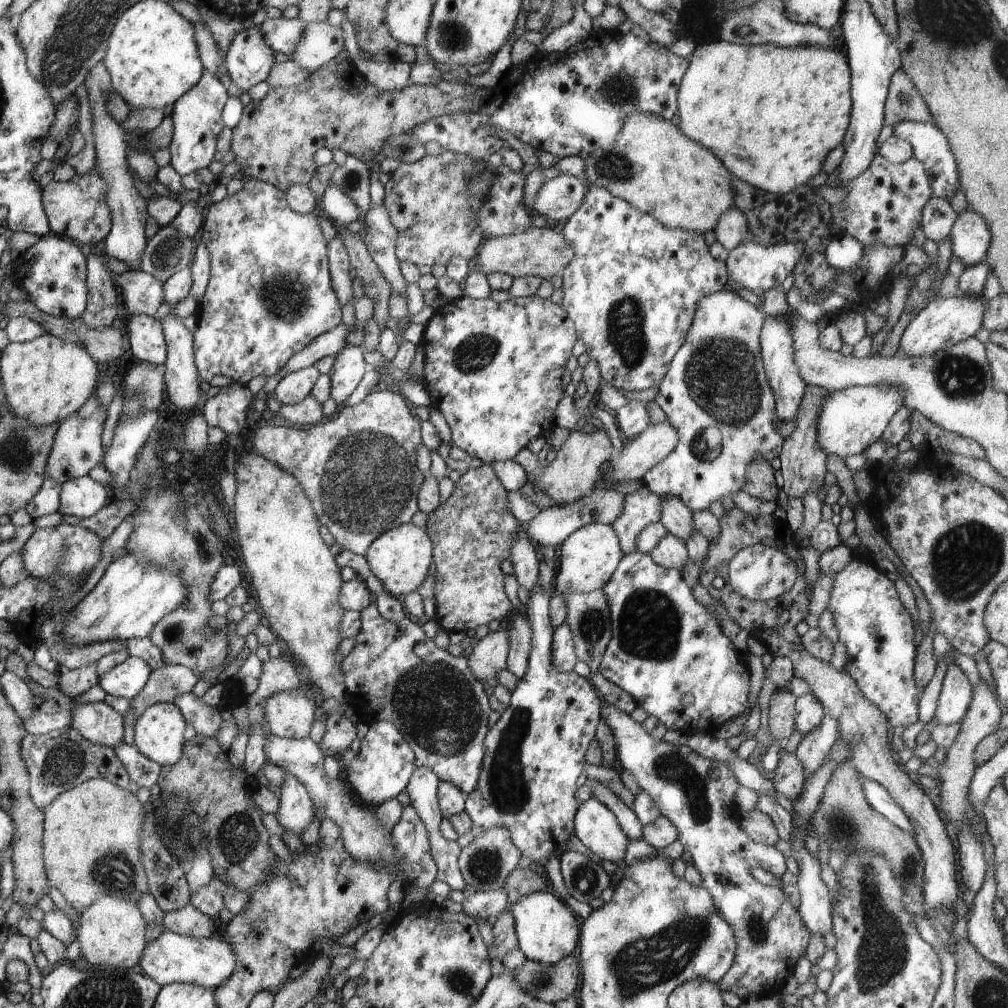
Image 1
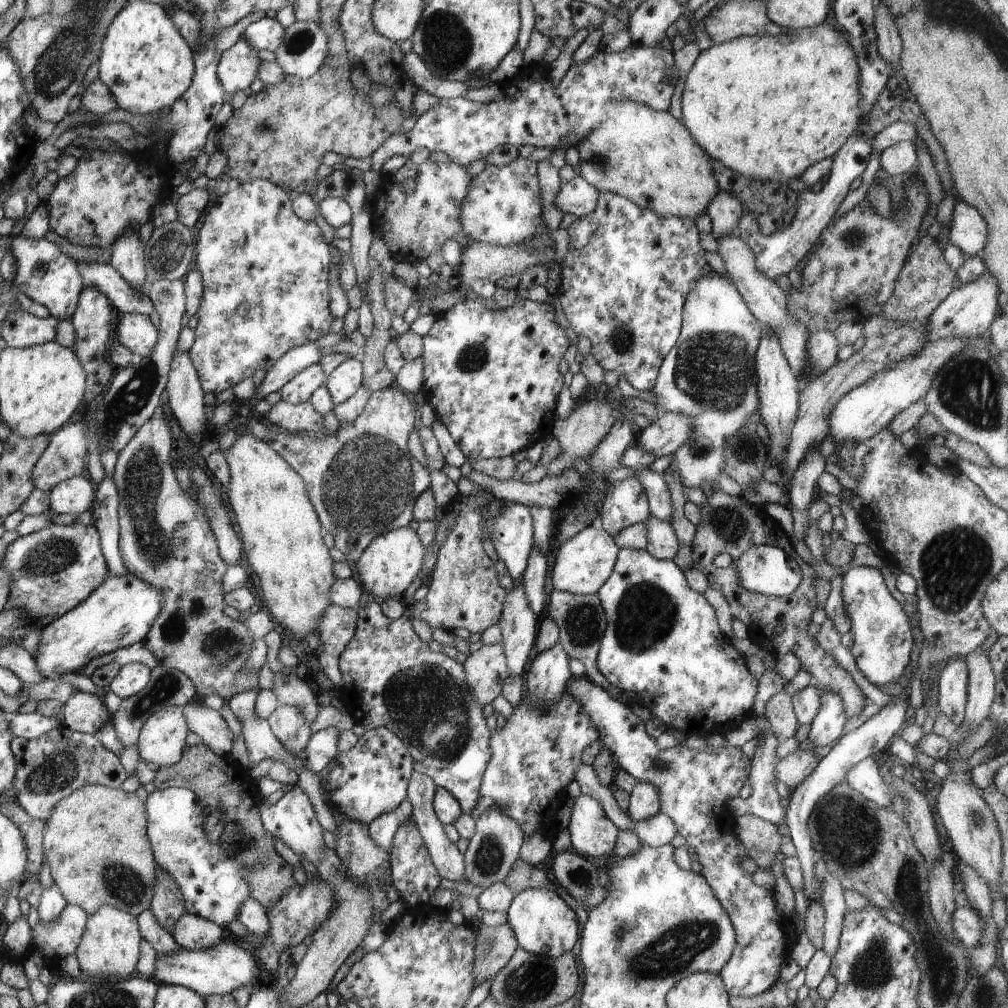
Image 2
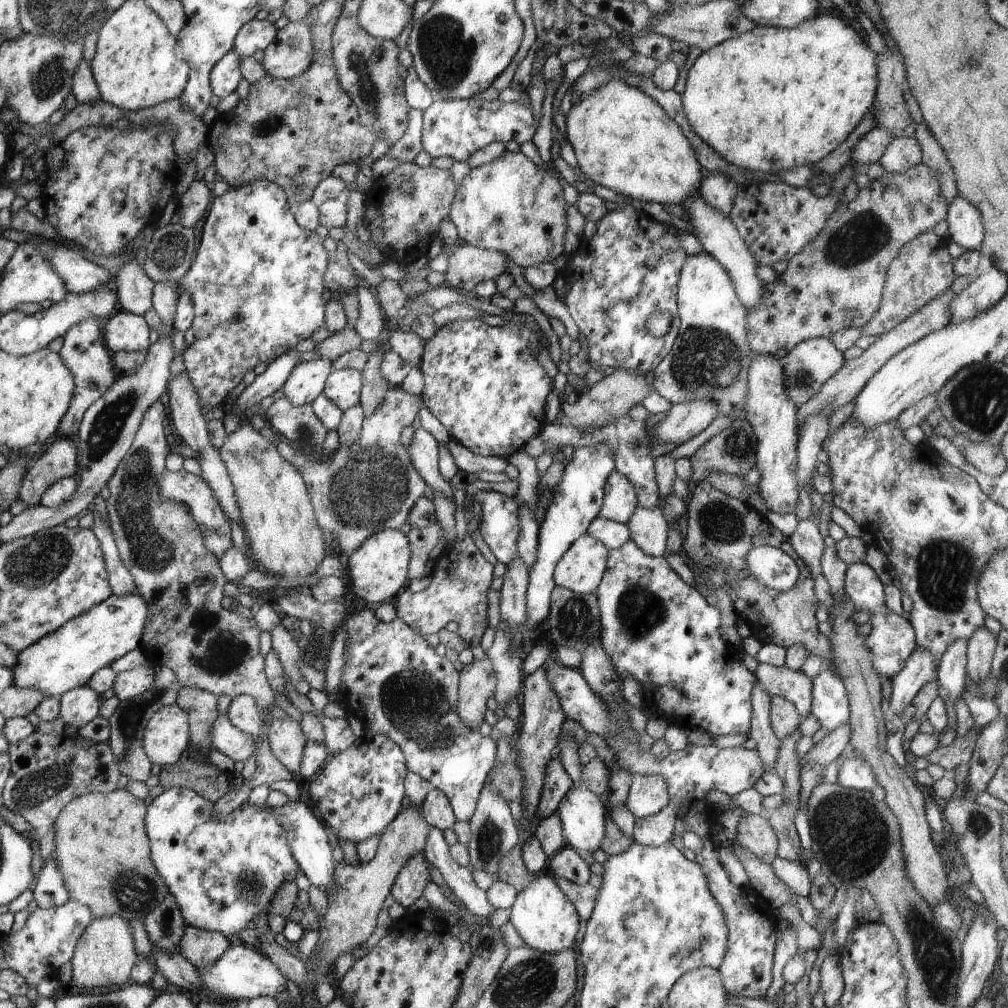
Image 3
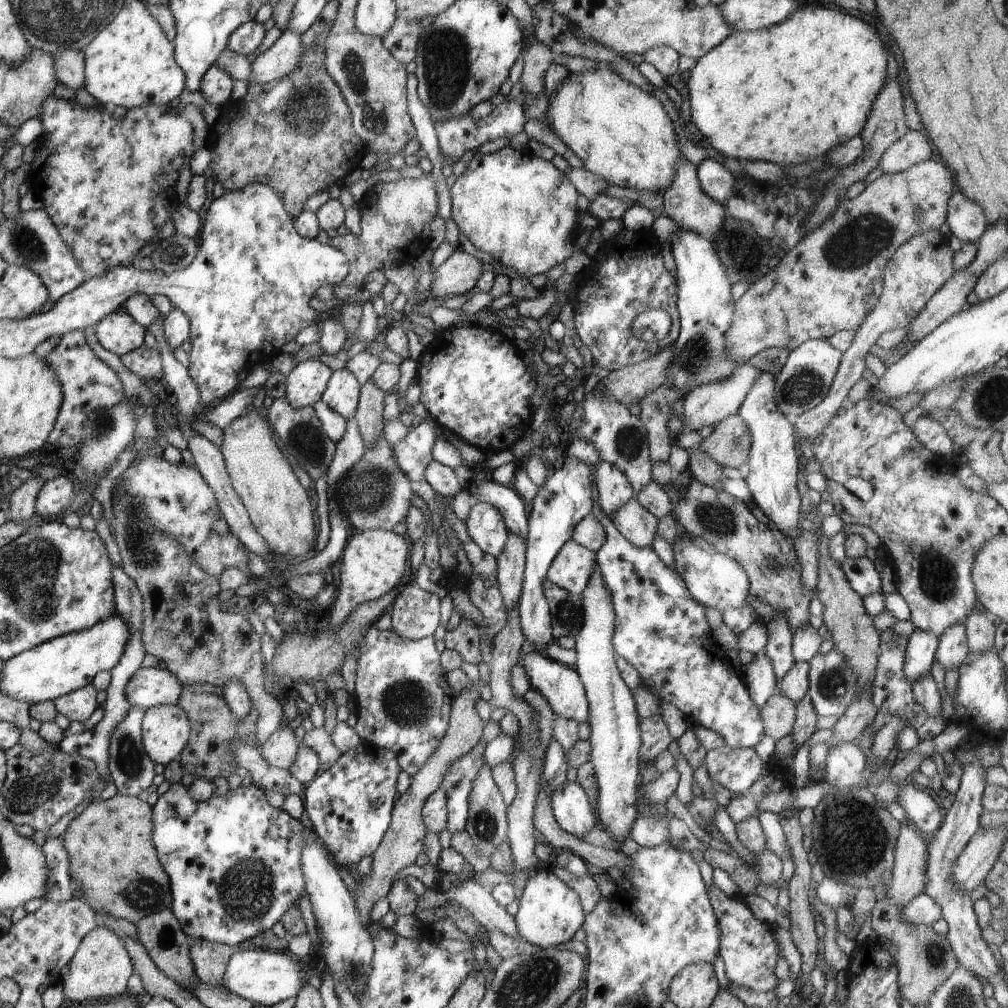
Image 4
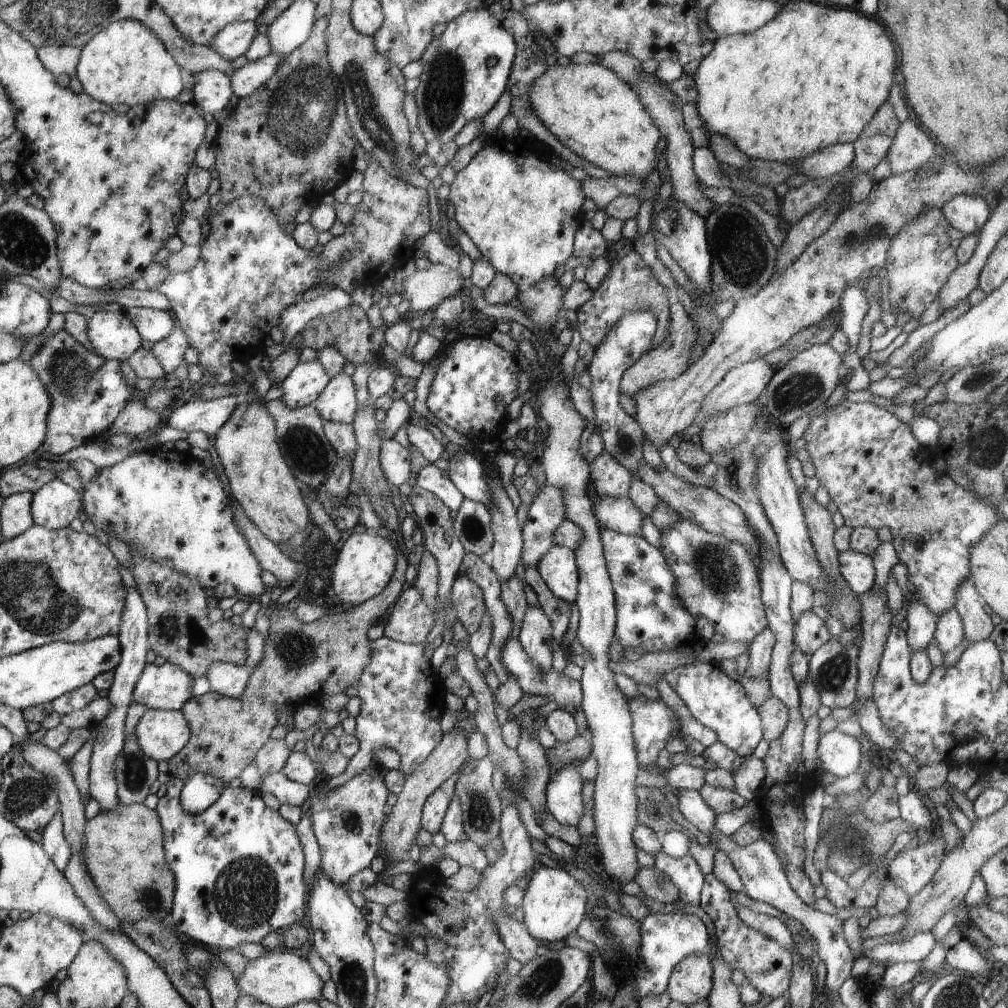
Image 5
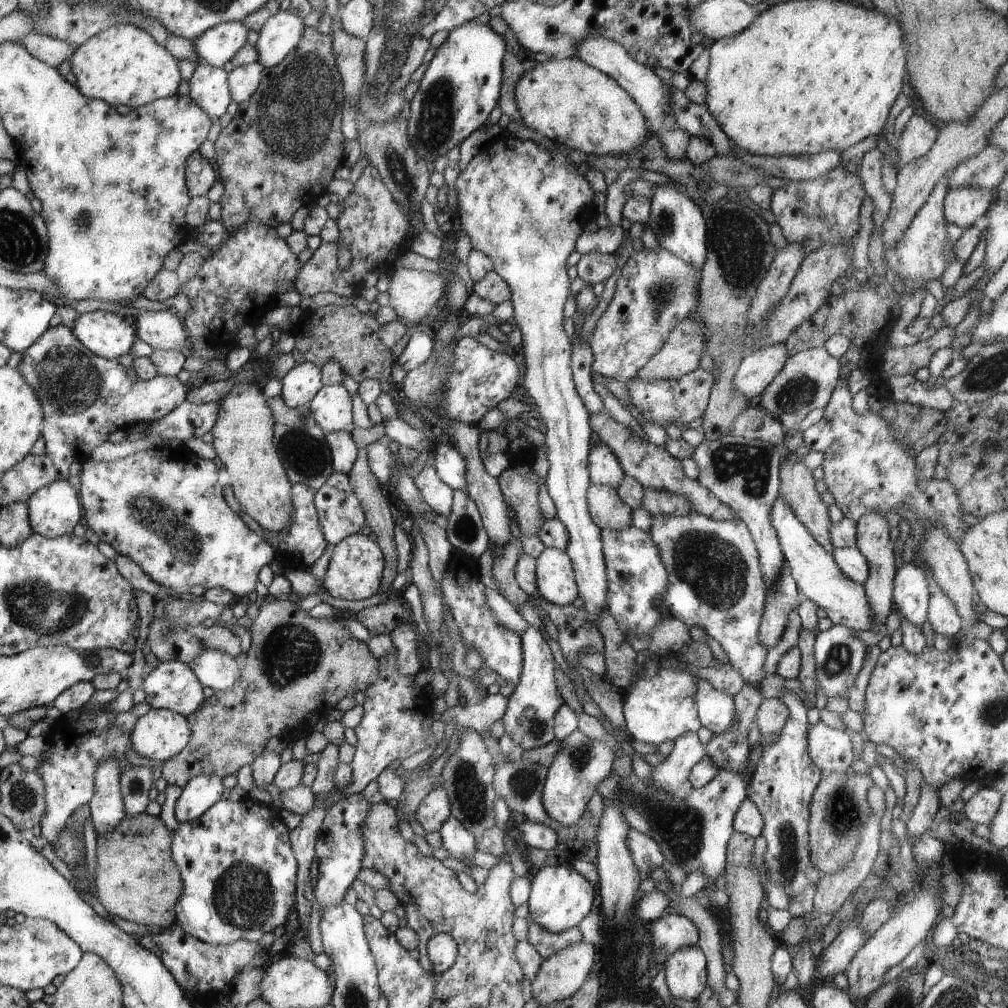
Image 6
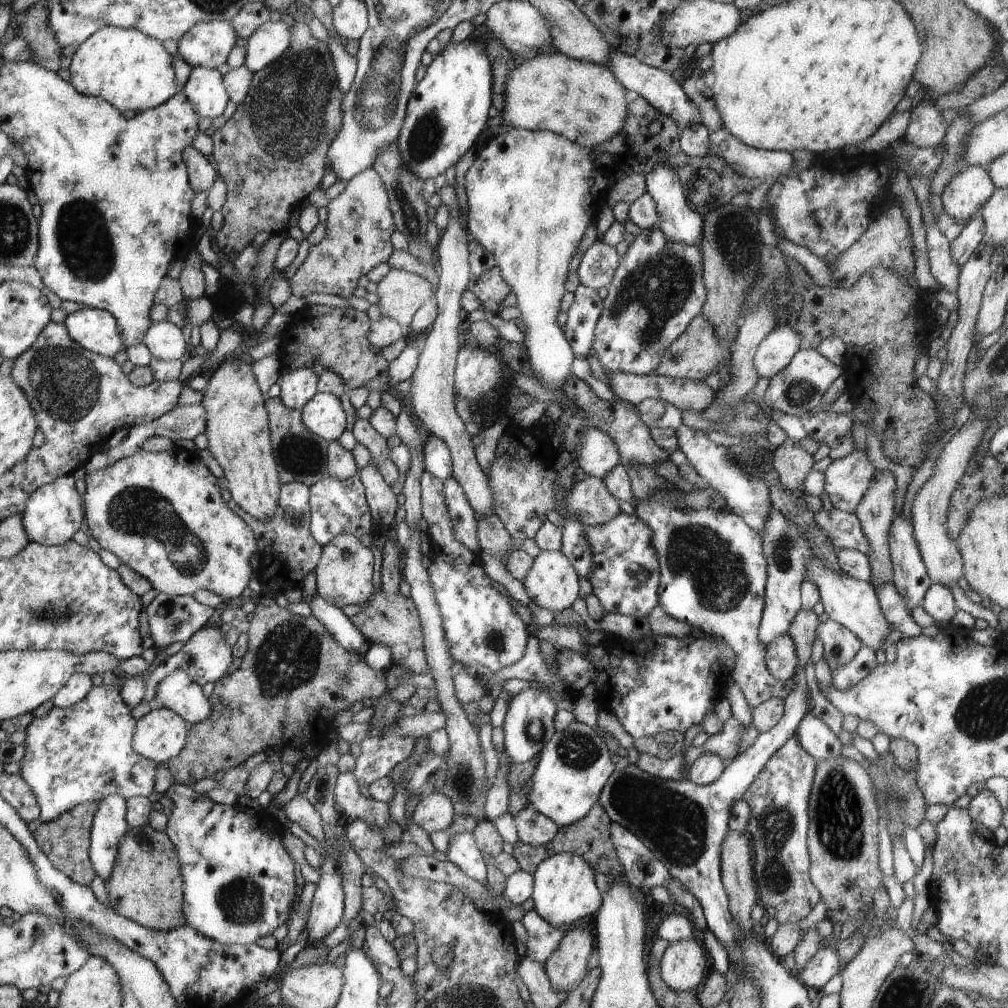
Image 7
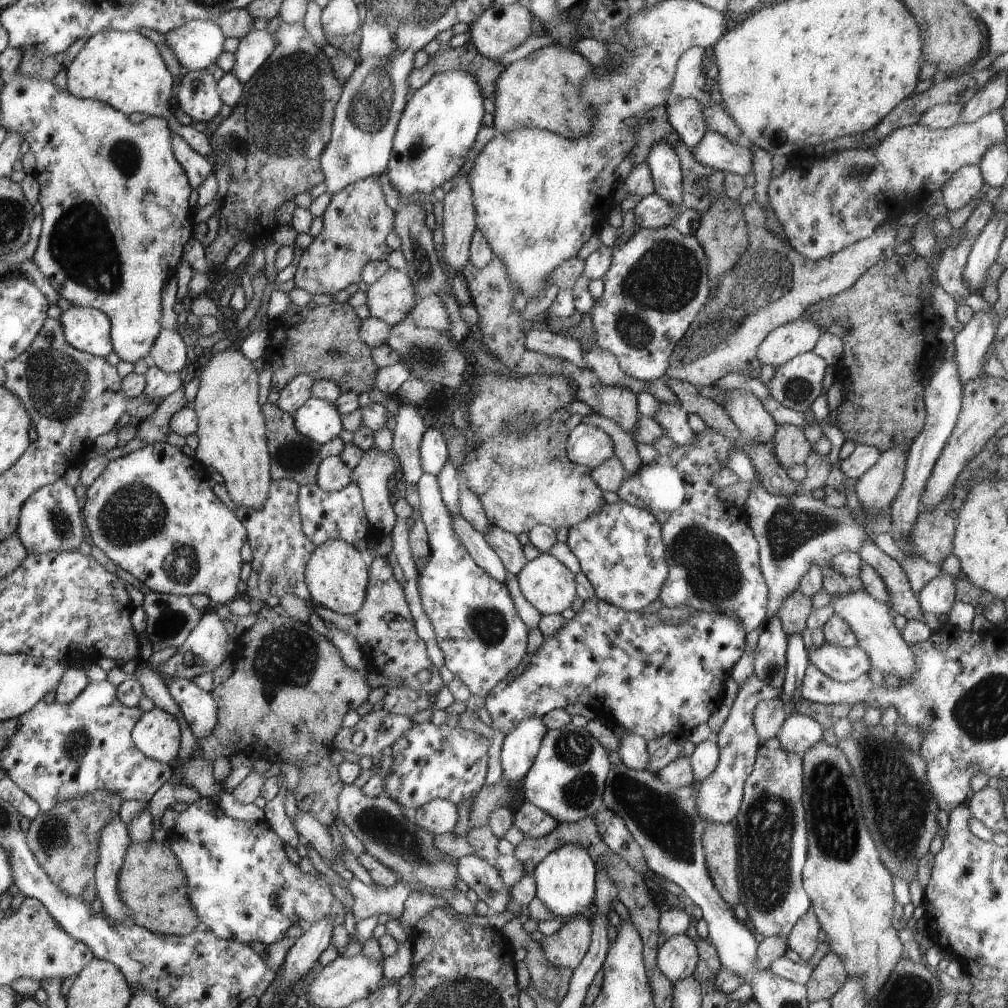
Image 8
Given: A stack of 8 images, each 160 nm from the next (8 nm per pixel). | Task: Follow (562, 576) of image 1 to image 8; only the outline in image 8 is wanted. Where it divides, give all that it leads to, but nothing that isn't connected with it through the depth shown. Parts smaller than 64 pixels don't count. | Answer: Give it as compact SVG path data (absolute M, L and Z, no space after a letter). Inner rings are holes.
M532 553L517 579L524 598L542 615L563 613L572 606L577 596L575 574L549 553Z

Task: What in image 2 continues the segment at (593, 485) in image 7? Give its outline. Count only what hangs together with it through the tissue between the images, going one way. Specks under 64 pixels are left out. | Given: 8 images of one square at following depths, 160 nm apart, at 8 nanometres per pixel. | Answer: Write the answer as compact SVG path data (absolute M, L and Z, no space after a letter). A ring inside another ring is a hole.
M650 515L645 520L647 526L647 545L645 549L660 560L673 560L679 550L680 541L668 521Z

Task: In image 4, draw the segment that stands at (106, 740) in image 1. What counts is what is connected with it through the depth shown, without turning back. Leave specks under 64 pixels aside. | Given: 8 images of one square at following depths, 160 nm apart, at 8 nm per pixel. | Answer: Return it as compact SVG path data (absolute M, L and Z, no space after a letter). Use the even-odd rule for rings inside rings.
M90 682L85 687L54 699L56 710L70 721L84 722L100 706L96 701L98 692Z

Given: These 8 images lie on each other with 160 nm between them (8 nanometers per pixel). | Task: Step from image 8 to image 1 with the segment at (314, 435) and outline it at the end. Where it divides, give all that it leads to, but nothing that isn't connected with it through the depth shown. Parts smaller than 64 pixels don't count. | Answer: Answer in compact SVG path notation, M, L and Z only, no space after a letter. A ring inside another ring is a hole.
M347 344L336 354L336 362L328 375L331 380L331 399L339 405L356 390L368 371L362 351L358 346Z

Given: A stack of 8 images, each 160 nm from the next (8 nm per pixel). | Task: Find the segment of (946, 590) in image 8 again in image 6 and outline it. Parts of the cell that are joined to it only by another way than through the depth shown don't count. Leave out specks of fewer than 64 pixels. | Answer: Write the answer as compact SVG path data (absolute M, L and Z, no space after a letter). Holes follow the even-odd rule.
M935 587L929 600L927 621L936 633L951 640L964 625L952 599L942 589Z

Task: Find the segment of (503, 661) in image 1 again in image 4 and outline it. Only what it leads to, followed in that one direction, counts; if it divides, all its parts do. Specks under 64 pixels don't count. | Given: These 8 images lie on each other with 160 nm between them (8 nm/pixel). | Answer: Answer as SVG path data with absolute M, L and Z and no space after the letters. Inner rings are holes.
M471 682L470 688L464 689L459 696L453 698L449 727L440 741L440 746L429 756L424 766L412 776L408 790L401 793L401 798L396 800L388 834L382 839L381 846L372 856L372 874L369 877L362 877L357 882L357 904L360 907L362 918L366 921L366 926L372 923L369 914L374 903L380 898L388 896L398 871L414 863L418 854L423 851L423 838L428 832L421 813L424 802L426 802L428 796L441 787L450 765L470 753L485 734L486 722L480 718L474 707L474 704L480 698L480 686L483 685L482 682L479 684Z

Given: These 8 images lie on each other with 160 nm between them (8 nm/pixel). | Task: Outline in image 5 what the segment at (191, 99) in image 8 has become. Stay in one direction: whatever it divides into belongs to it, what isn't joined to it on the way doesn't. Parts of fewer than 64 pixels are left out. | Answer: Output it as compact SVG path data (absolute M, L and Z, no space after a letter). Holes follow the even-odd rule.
M219 70L197 72L192 86L193 102L198 104L206 114L216 114L226 108L231 102L232 91L227 74Z

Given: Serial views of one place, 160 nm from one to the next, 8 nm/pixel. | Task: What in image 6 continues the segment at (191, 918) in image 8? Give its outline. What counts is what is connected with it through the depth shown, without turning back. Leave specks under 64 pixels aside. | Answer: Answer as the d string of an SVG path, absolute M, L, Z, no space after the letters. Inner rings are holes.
M146 812L126 815L114 830L97 838L96 856L92 877L98 889L95 903L101 911L144 926L174 926L174 907L184 890L184 878L171 855L170 831L160 817Z

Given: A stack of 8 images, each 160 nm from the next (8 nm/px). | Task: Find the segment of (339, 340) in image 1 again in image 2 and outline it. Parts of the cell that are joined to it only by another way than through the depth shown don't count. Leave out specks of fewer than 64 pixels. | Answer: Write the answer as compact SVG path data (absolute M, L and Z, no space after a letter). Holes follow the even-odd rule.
M315 343L292 347L285 352L267 370L261 385L255 388L255 397L258 401L265 399L268 394L278 392L287 382L290 382L296 374L307 366L316 364L321 357L322 349L317 348Z

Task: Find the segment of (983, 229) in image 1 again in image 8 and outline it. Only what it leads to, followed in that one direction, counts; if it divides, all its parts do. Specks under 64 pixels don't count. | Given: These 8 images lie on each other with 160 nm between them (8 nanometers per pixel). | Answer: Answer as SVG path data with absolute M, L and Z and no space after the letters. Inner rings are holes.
M965 165L946 182L942 189L948 210L959 210L976 198L986 182L977 165Z

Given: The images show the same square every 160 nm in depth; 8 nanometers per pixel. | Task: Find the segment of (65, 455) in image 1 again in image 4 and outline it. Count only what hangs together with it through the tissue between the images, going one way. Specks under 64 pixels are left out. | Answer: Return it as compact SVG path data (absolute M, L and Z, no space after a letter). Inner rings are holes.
M42 477L30 479L8 495L10 501L10 507L6 511L8 521L27 521L36 516L37 495L45 482Z

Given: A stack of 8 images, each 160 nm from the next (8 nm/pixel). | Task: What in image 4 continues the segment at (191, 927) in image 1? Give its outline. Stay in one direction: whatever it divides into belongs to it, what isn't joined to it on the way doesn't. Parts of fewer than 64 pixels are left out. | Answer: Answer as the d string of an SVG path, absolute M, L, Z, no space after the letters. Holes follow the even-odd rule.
M200 939L193 940L189 953L199 982L224 988L223 978L229 958L238 951L238 945L231 947Z

